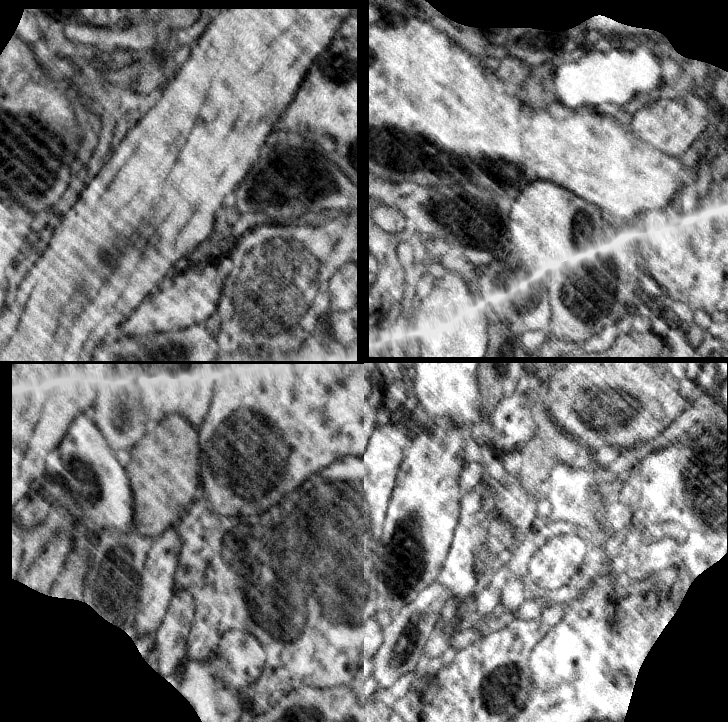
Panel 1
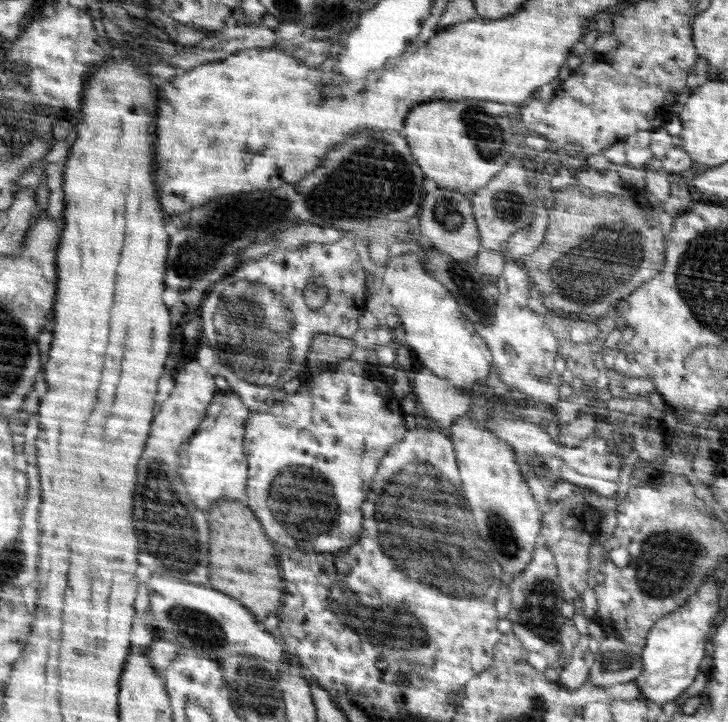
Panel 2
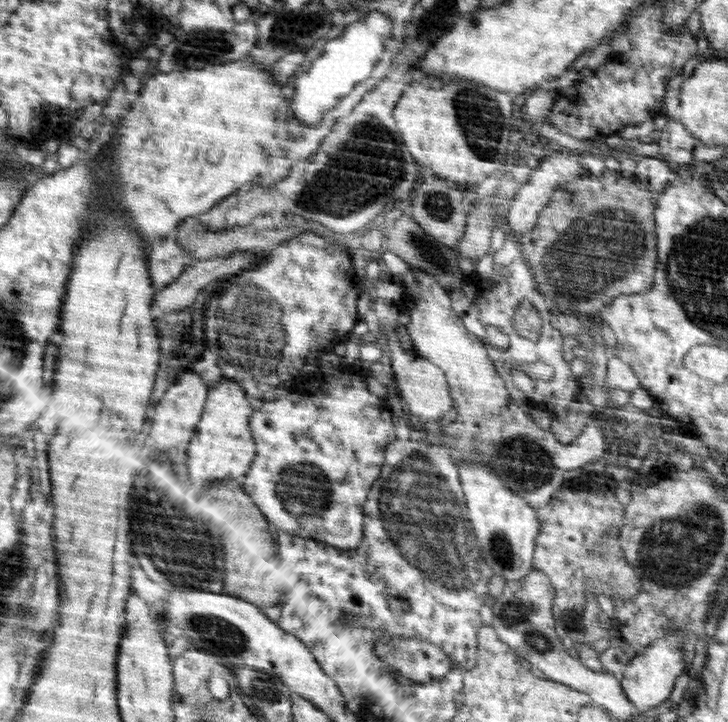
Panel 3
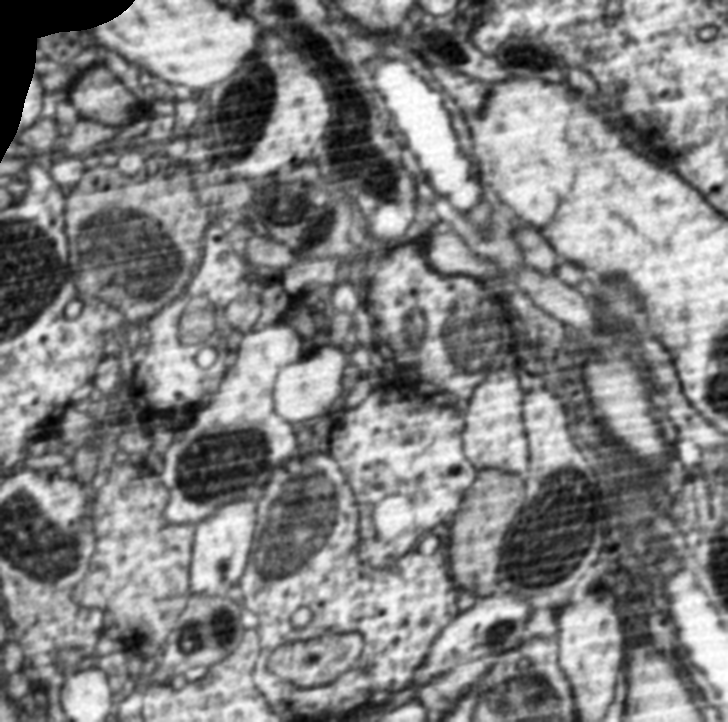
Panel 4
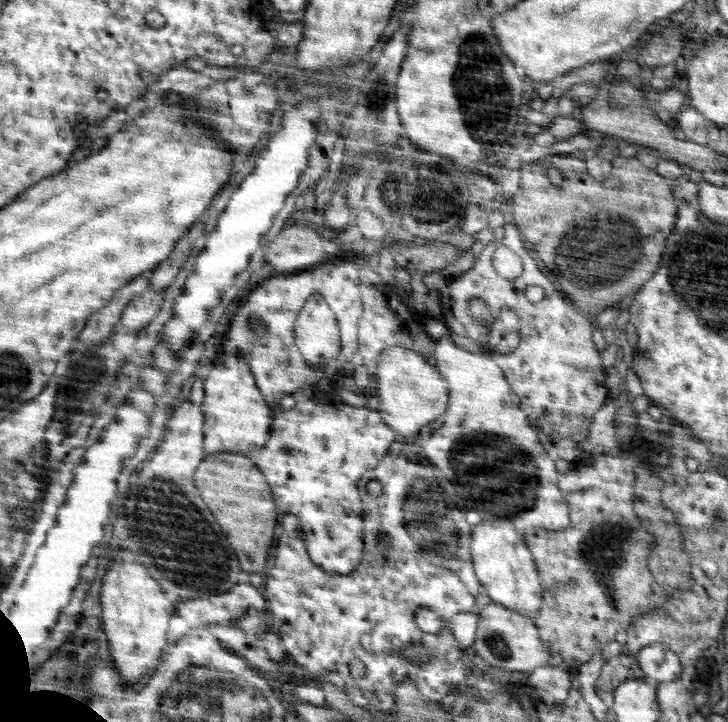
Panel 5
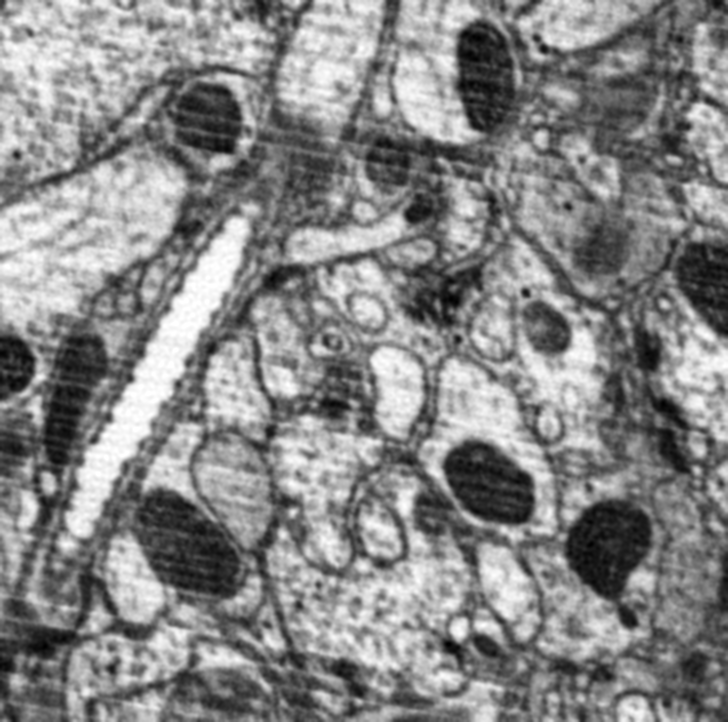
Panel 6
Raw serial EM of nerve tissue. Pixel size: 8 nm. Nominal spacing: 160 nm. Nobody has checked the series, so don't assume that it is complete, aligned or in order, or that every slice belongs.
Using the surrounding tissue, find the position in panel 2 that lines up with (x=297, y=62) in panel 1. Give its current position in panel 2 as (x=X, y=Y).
(x=155, y=127)

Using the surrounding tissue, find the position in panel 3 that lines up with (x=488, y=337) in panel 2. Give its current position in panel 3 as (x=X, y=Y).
(x=484, y=333)

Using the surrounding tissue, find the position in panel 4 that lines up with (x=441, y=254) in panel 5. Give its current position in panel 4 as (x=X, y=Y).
(x=286, y=254)

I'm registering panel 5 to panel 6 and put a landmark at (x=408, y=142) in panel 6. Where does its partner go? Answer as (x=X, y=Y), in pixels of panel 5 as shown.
(x=408, y=142)

